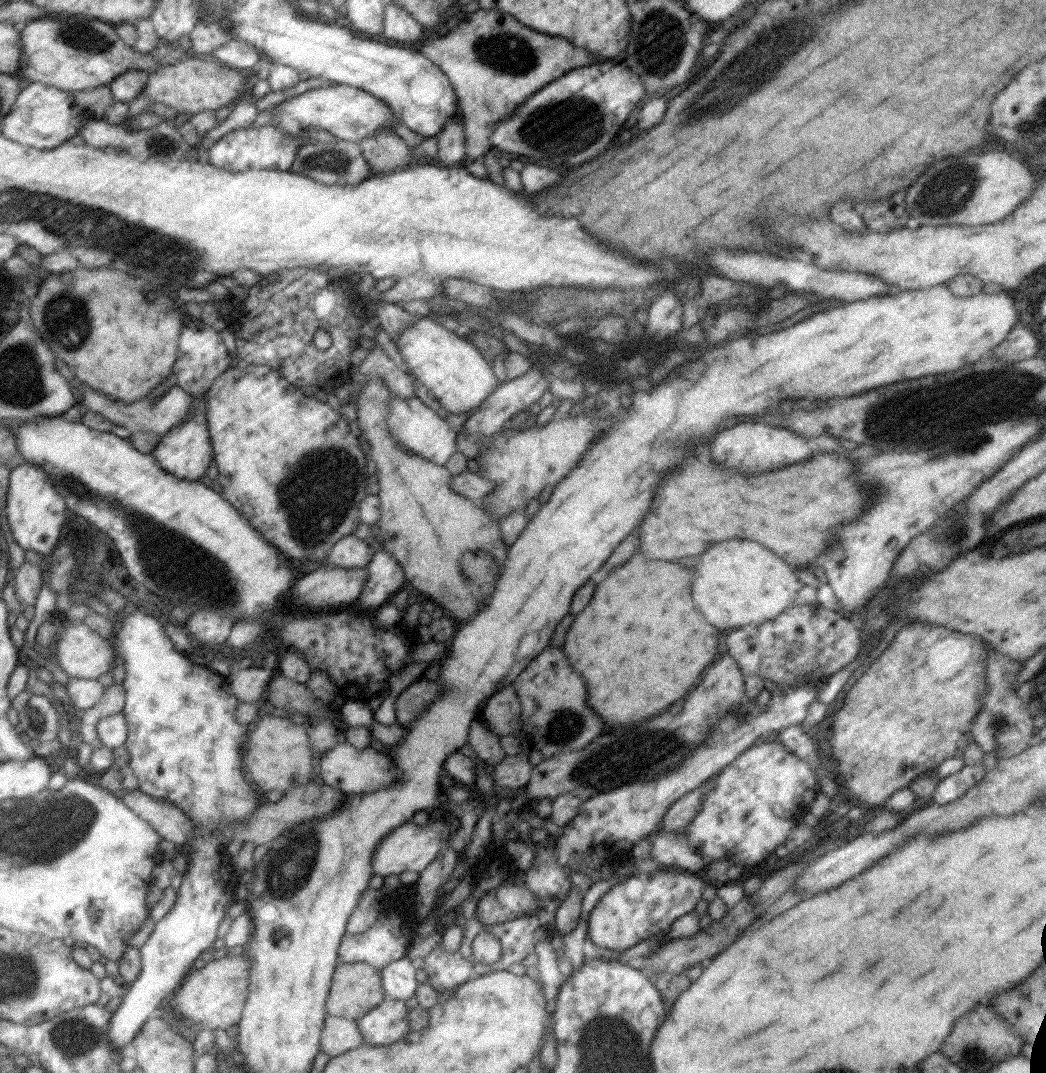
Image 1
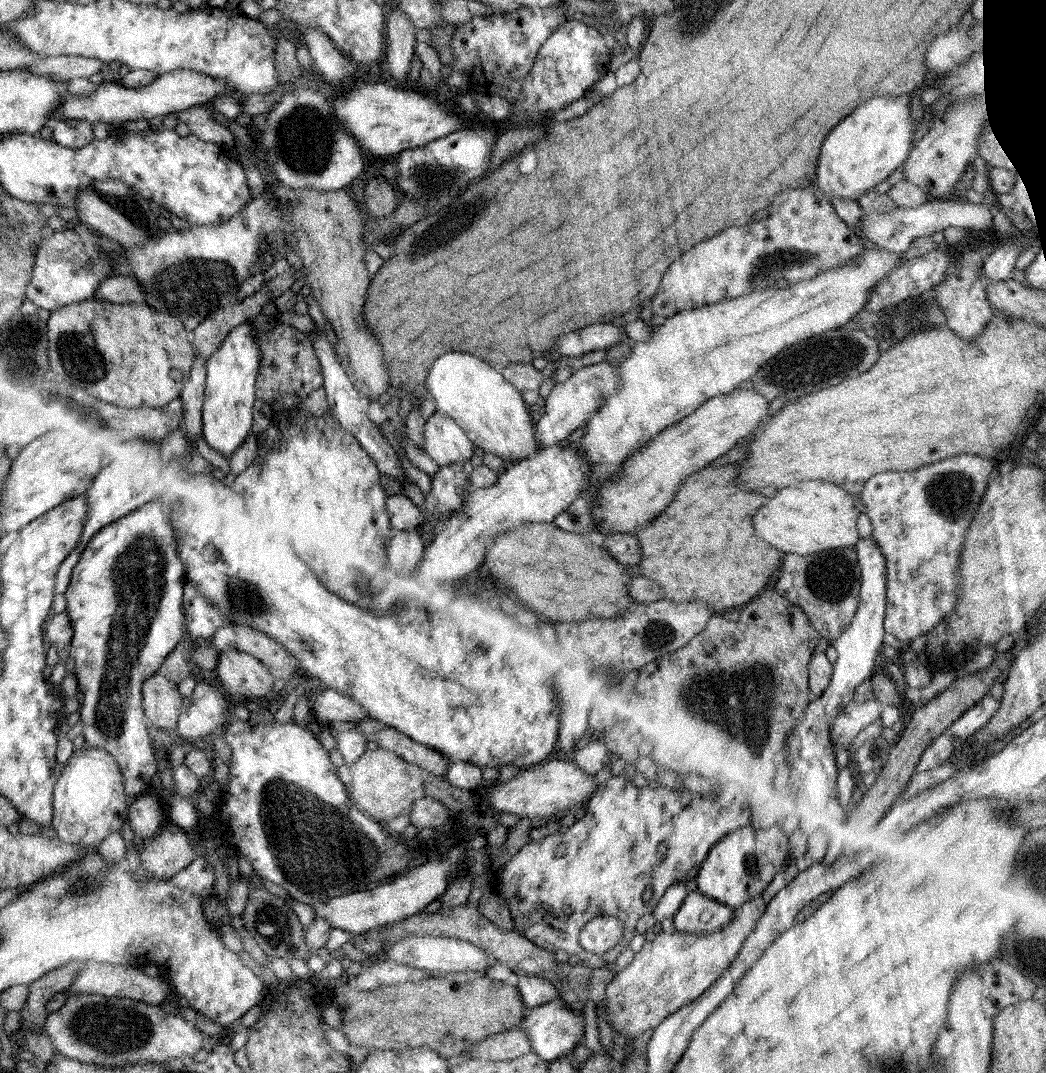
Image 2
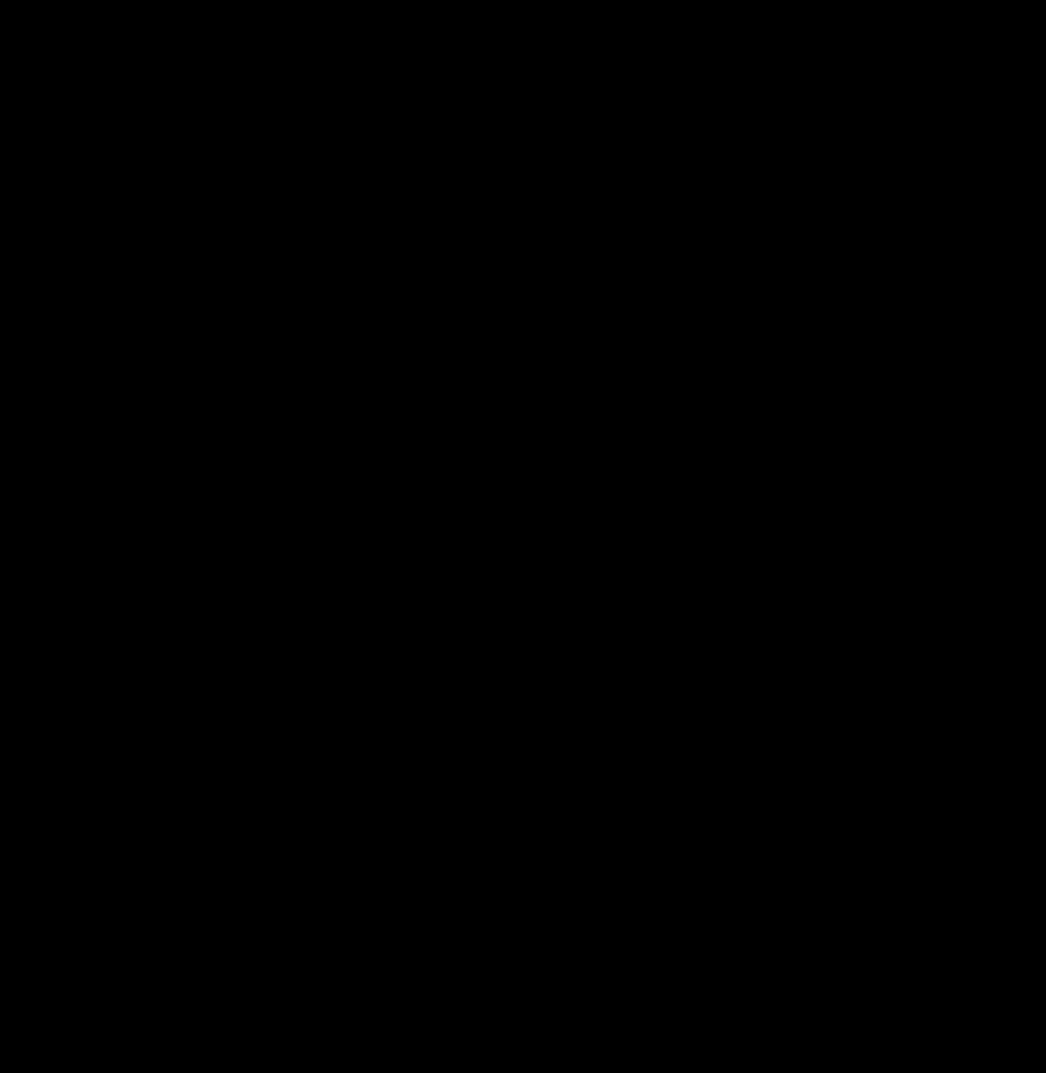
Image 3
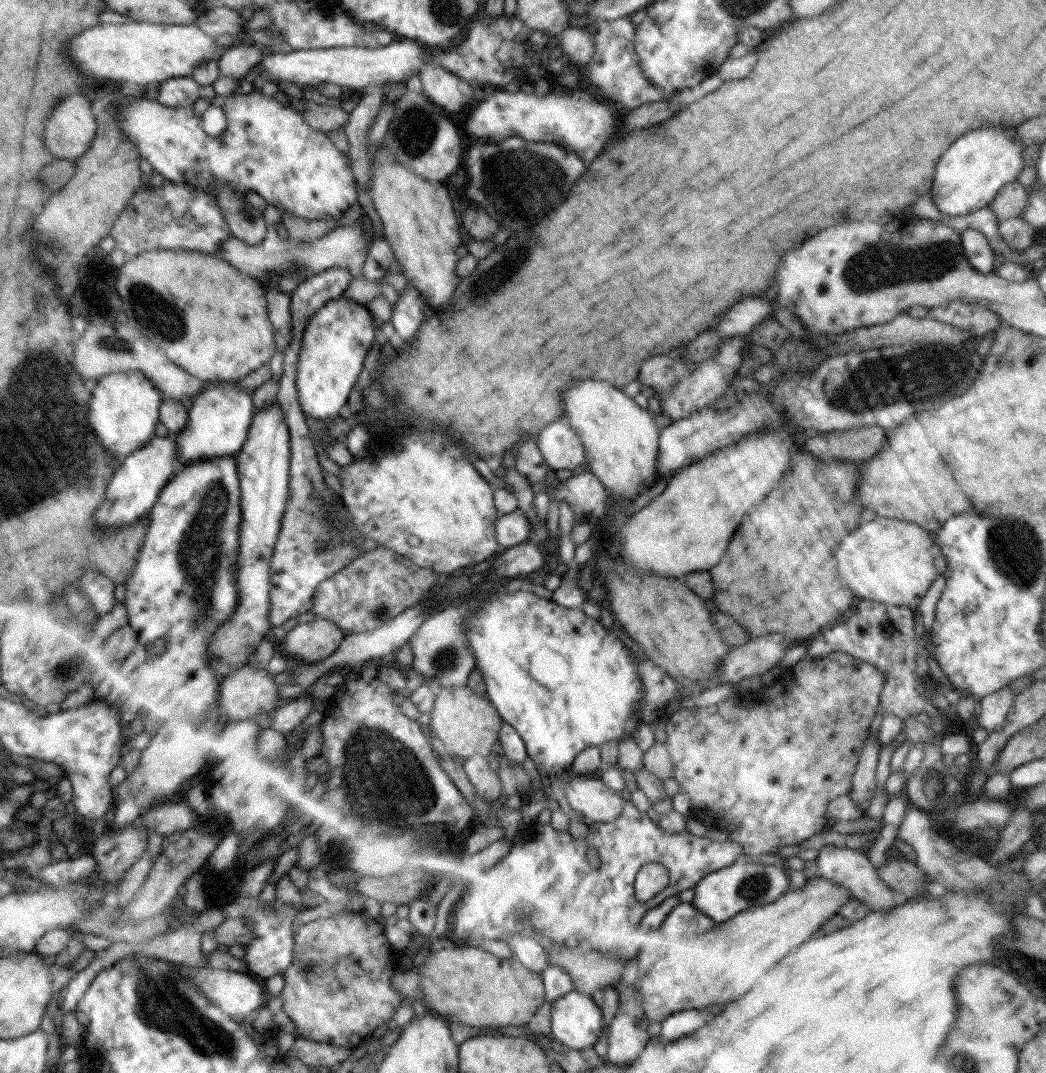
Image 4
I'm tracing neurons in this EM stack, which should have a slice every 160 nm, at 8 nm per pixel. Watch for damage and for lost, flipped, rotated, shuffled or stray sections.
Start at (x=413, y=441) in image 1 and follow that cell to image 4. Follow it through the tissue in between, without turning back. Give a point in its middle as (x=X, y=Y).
(x=561, y=444)

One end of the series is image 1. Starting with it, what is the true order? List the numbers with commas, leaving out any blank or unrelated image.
1, 2, 4

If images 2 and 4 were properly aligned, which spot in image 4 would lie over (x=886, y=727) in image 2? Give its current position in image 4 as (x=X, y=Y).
(x=946, y=771)

